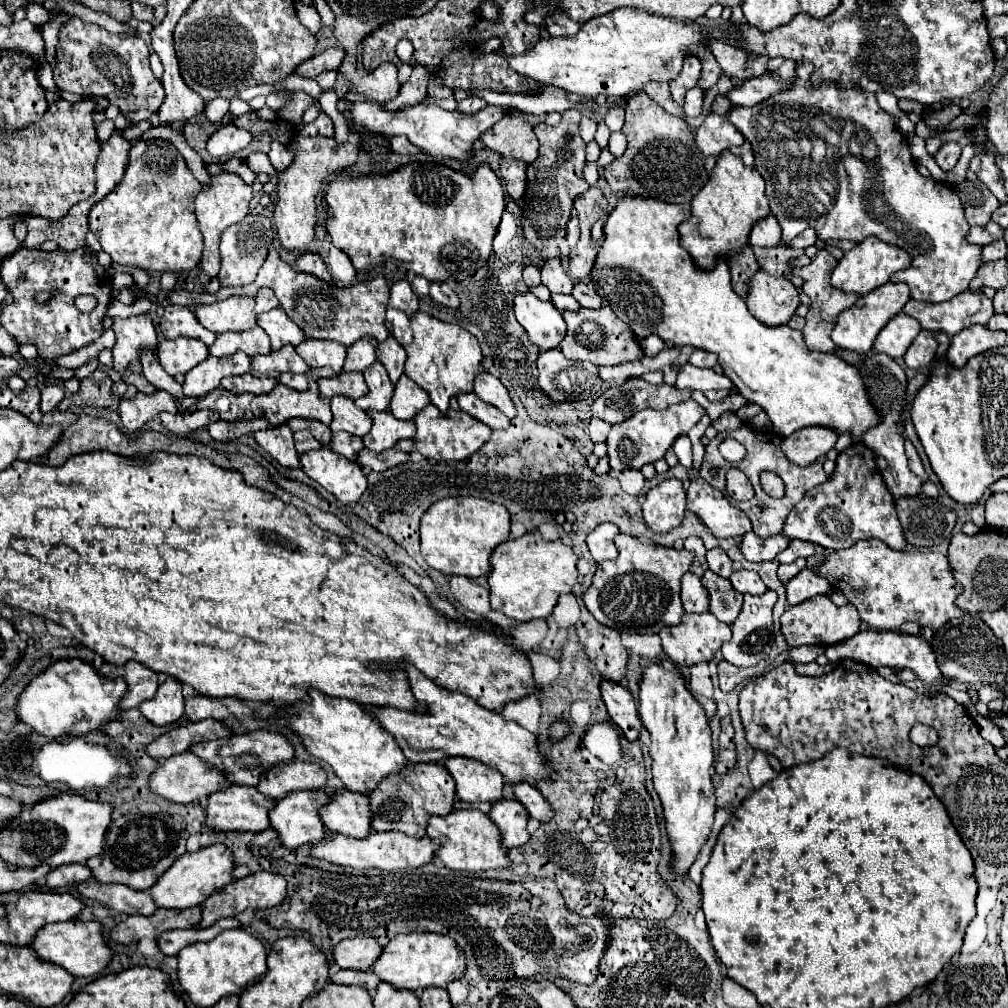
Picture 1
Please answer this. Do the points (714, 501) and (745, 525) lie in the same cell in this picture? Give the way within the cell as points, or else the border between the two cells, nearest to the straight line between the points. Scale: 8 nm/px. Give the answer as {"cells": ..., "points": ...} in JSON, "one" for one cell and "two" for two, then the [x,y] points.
{"cells":"one","points":[[727,521]]}

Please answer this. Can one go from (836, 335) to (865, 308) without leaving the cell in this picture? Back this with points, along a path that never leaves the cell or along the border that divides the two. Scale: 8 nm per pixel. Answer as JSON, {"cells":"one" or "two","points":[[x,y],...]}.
{"cells":"one","points":[[842,340]]}

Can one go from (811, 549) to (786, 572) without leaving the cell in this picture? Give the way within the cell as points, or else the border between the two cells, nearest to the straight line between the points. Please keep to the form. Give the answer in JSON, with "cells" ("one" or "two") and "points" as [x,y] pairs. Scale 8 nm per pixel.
{"cells":"two","points":[[779,563],[790,564],[791,562],[795,562],[797,558],[805,557],[806,559]]}

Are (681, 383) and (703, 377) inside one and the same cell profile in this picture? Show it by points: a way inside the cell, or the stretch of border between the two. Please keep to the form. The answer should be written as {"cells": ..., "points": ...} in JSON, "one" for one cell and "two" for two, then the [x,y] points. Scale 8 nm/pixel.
{"cells":"one","points":[[692,381]]}

